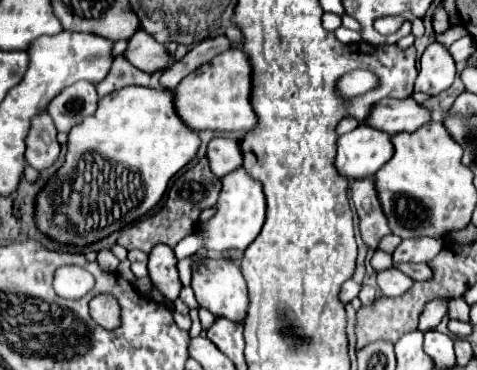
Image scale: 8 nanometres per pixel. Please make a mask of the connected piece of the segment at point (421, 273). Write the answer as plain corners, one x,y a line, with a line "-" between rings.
398,263
394,265
396,269
400,269
402,273
406,273
408,277
416,279
416,281
424,281
430,279
430,269
426,263

